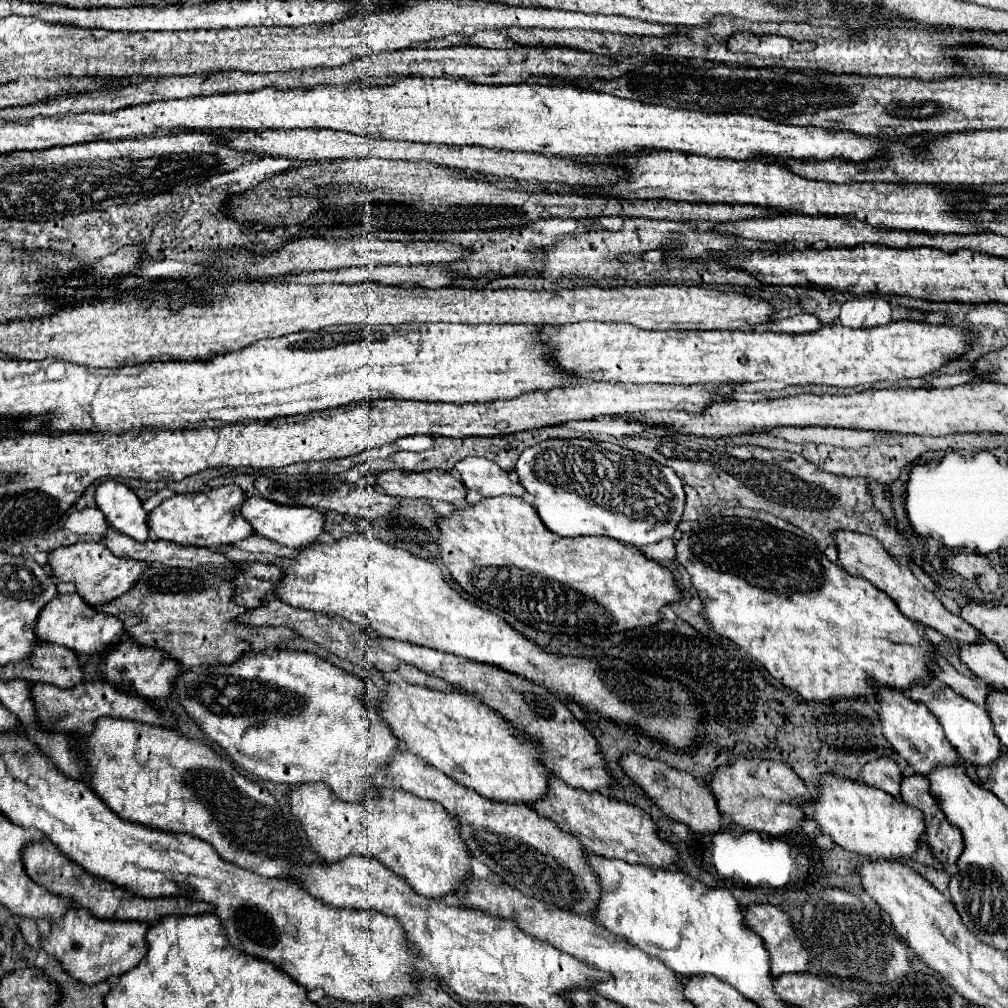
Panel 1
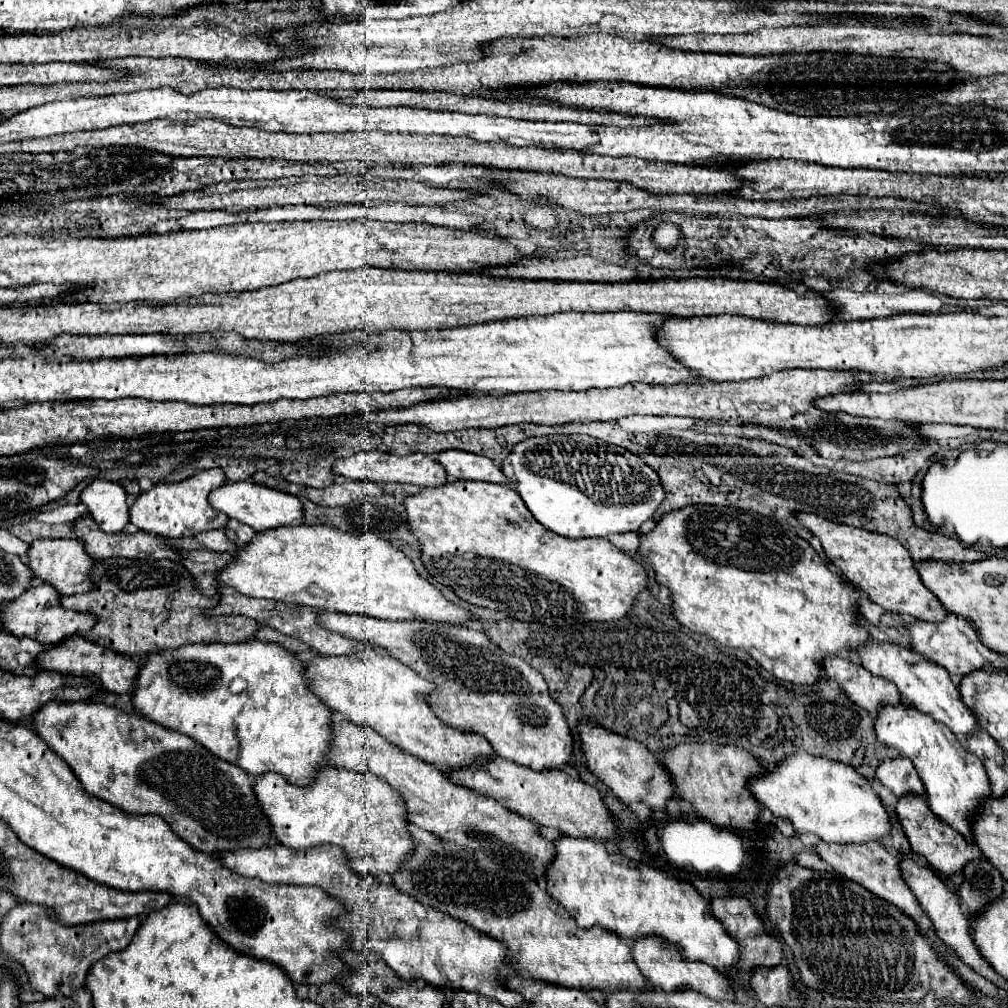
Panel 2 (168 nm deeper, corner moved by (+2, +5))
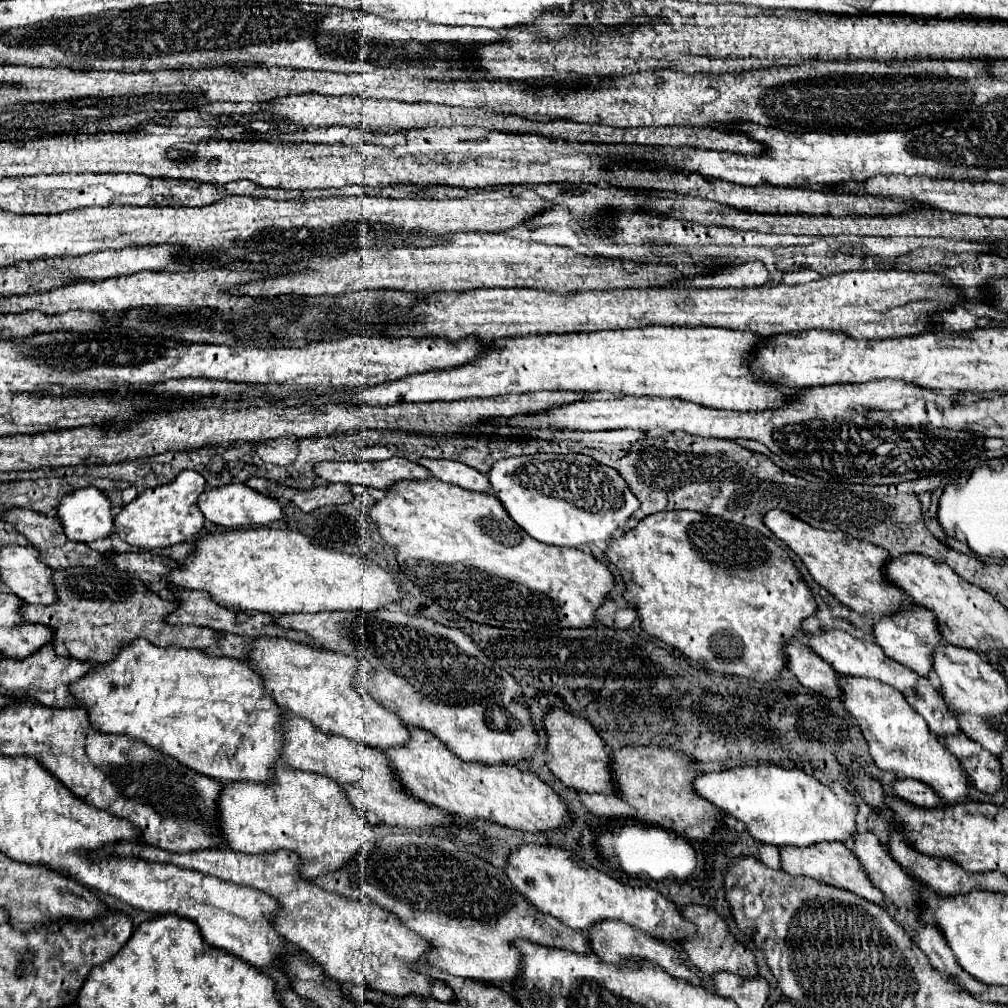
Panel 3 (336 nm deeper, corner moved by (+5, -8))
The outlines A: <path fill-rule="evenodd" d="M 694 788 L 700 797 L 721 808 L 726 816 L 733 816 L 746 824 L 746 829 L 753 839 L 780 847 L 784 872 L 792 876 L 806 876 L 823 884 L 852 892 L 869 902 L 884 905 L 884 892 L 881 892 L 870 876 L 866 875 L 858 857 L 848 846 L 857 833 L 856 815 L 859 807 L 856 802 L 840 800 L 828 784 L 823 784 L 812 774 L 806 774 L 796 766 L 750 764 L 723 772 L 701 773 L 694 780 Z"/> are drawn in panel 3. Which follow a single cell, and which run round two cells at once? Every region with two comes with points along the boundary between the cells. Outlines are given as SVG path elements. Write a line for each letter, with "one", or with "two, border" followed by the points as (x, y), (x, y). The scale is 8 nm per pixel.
A: two, border (847, 844), (834, 841), (818, 842), (808, 846), (780, 847)

